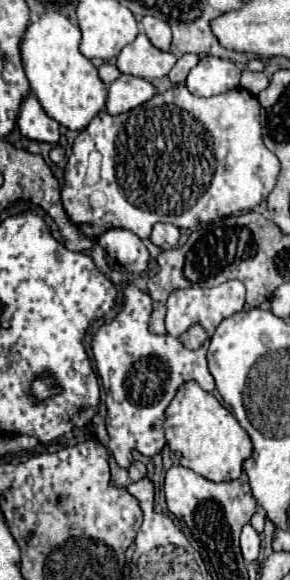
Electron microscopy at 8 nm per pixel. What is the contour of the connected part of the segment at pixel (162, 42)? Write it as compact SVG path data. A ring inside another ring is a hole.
M143 16L141 28L149 36L153 46L157 46L161 50L169 50L169 46L171 46L171 28L169 28L169 24L165 24L163 20L157 20L155 16Z

